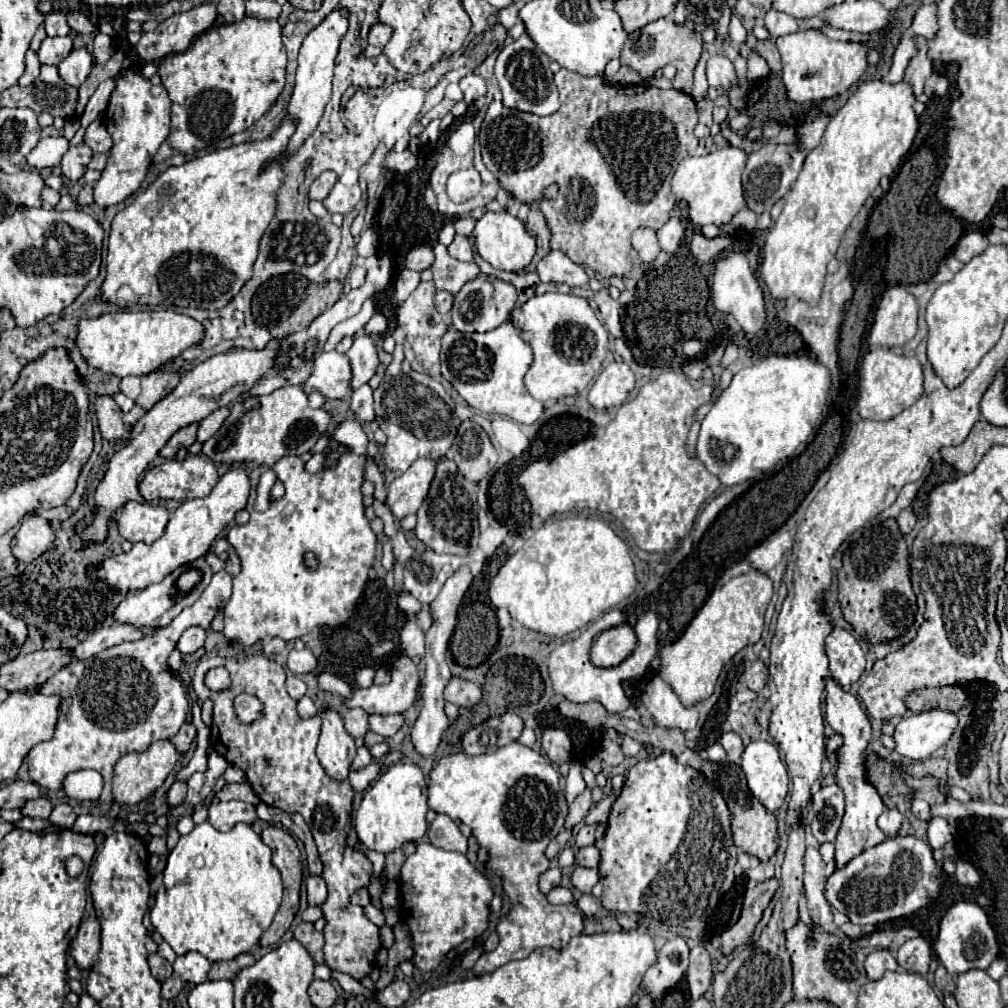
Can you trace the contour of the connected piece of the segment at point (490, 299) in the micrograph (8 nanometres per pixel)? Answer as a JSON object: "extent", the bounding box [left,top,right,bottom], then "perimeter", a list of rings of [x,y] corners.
{"extent":[453,274,517,332],"perimeter":[[[481,274],[479,278],[467,282],[459,294],[455,296],[455,302],[453,302],[453,330],[459,330],[459,332],[489,332],[489,330],[495,330],[497,326],[501,326],[505,320],[509,320],[509,314],[513,310],[517,302],[517,290],[507,284],[507,282],[501,282],[493,276],[485,276]]]}

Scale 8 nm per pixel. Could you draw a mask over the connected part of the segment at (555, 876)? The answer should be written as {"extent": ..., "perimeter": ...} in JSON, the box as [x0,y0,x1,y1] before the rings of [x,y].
{"extent":[539,868,561,894],"perimeter":[[[549,868],[539,876],[539,890],[543,894],[549,894],[557,886],[561,886],[561,870],[559,868]]]}

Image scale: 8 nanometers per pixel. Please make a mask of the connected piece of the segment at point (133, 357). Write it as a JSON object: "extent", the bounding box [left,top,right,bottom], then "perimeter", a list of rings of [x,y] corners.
{"extent":[75,310,203,376],"perimeter":[[[119,310],[97,318],[79,320],[79,334],[75,338],[81,356],[89,366],[123,376],[145,376],[167,362],[175,362],[179,354],[203,338],[203,326],[173,310]]]}

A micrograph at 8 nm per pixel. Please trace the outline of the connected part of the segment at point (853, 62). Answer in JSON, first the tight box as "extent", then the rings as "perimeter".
{"extent":[775,28,867,102],"perimeter":[[[817,28],[799,30],[775,40],[783,62],[783,84],[793,102],[817,102],[847,92],[867,68],[867,44],[839,42],[827,38]]]}

